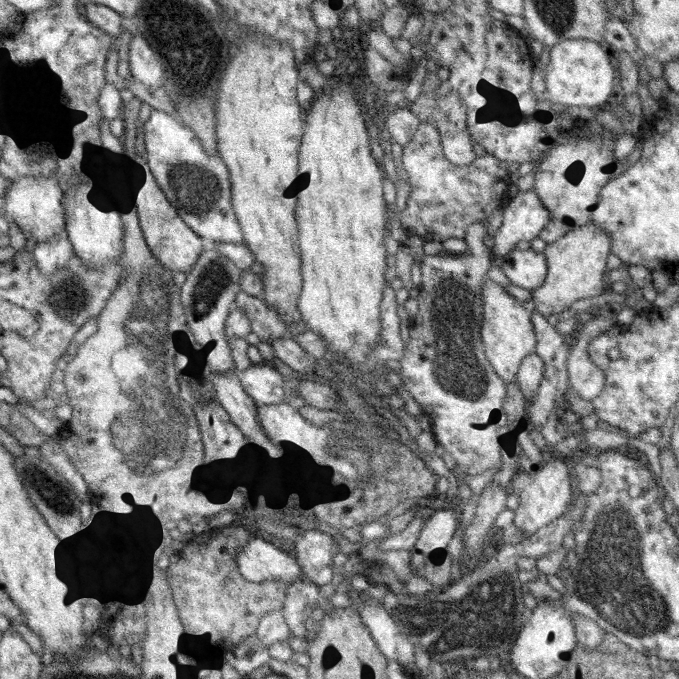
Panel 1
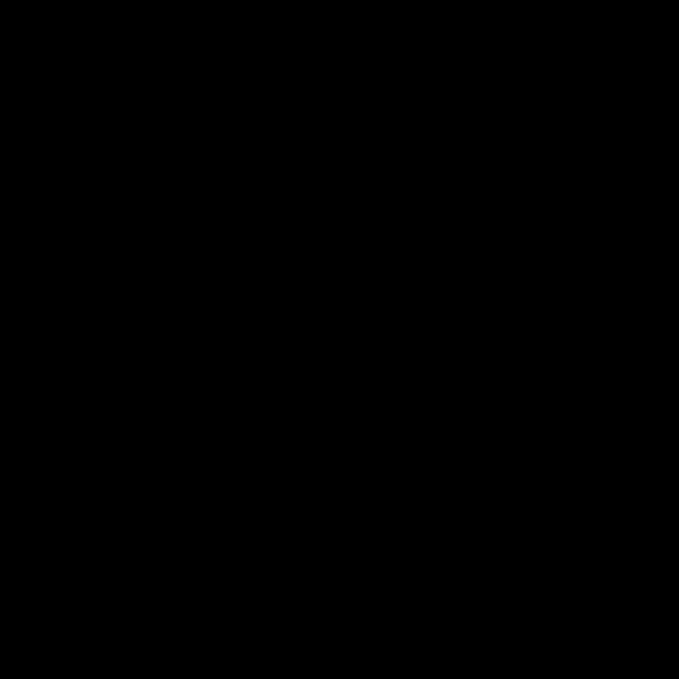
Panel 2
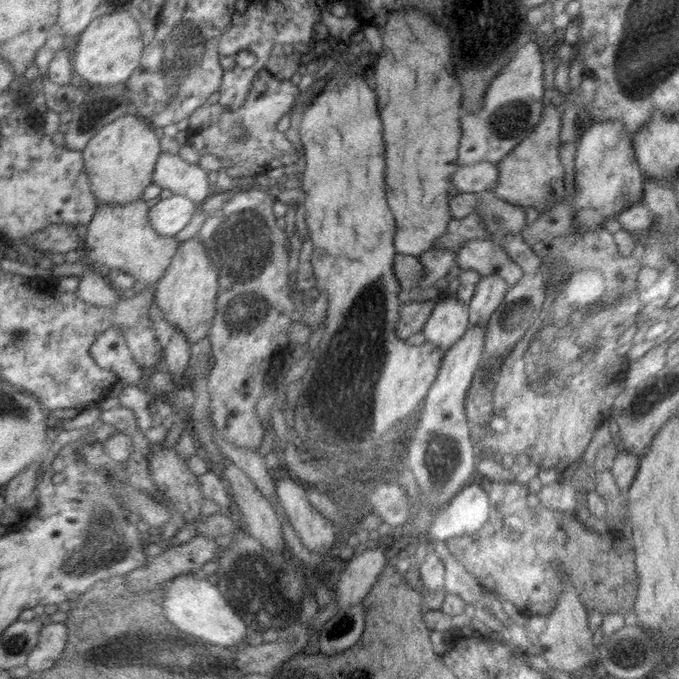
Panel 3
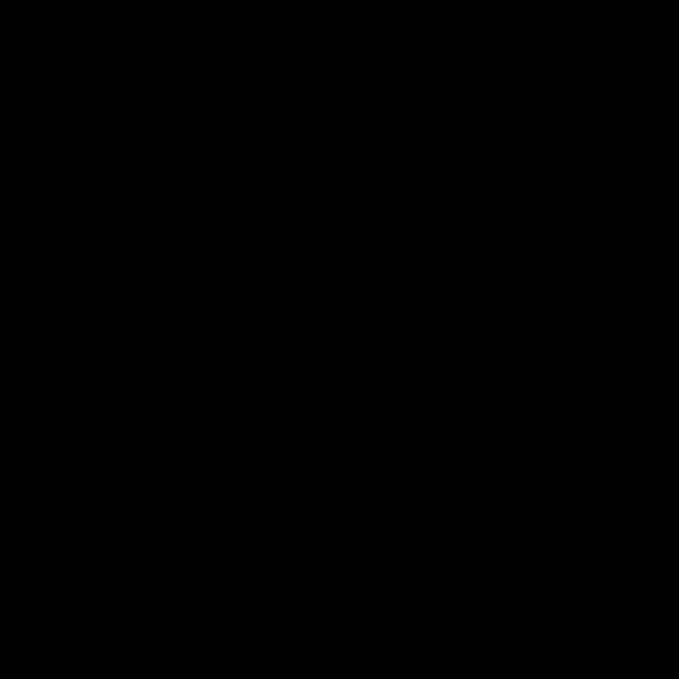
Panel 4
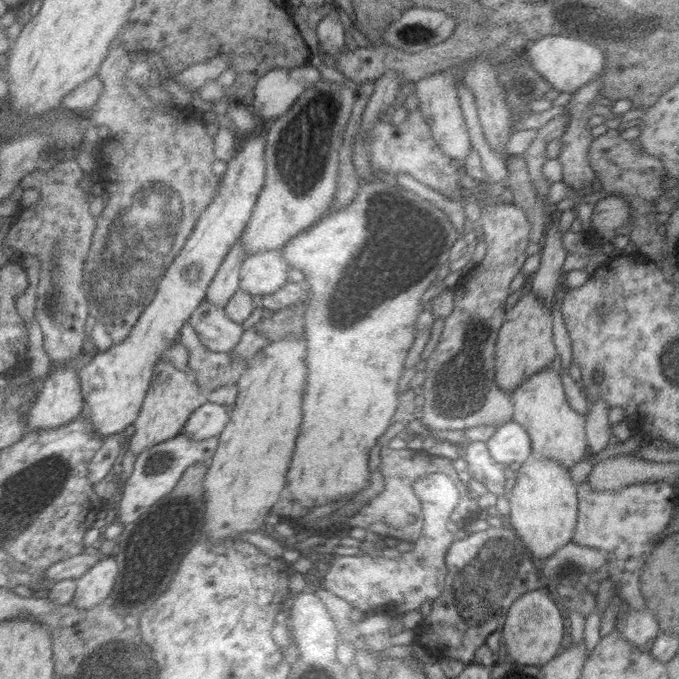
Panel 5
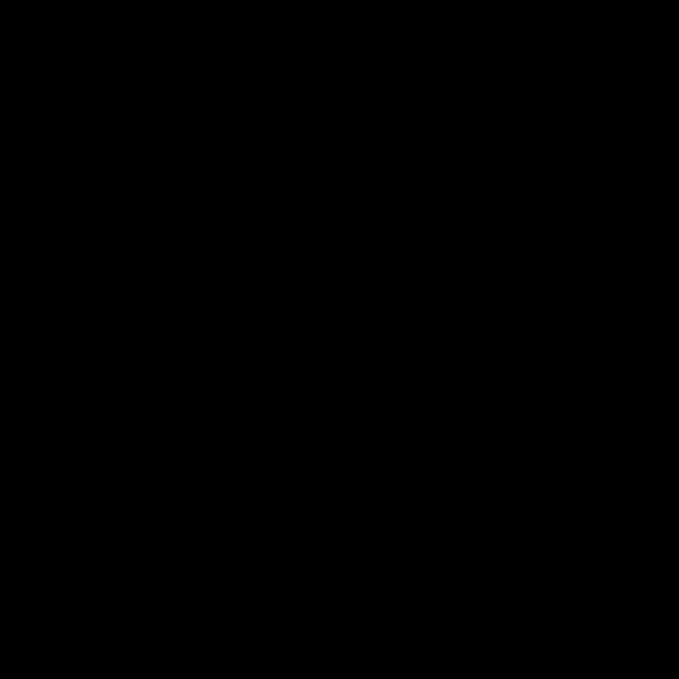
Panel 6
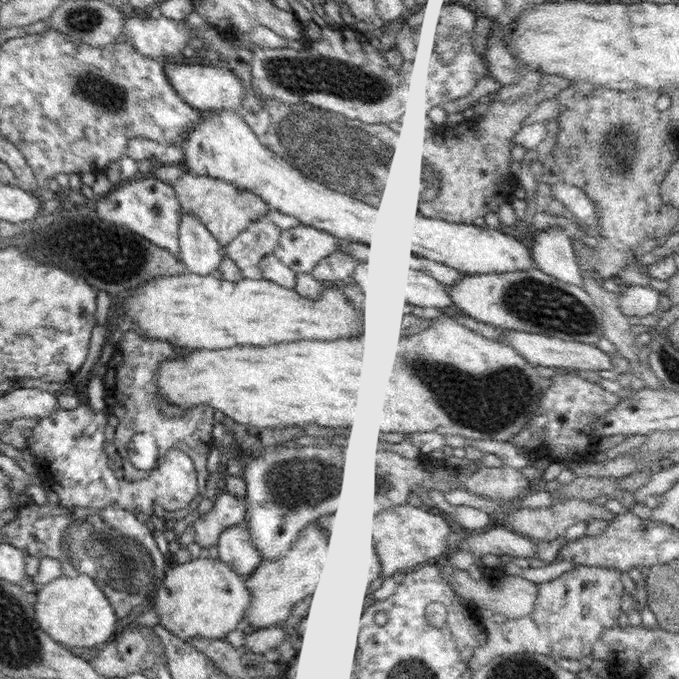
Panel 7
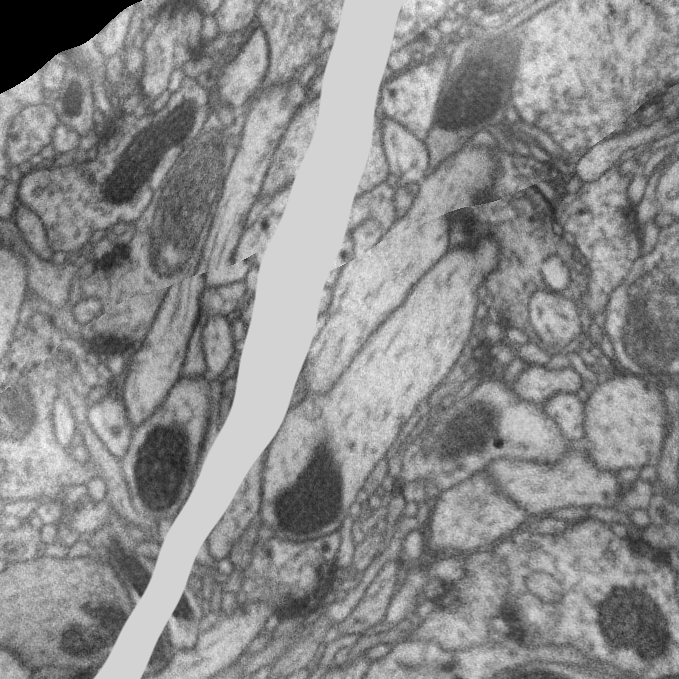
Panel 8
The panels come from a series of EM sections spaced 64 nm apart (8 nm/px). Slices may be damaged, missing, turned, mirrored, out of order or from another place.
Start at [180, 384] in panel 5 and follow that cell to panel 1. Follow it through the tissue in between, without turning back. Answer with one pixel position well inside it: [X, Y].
[177, 247]

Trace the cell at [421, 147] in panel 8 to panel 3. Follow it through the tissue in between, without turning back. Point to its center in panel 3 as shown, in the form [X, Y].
[480, 178]

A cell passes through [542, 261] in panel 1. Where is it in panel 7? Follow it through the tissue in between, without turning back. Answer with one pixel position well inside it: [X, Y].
[234, 547]

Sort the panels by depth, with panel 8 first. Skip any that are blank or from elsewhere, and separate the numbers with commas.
8, 7, 5, 3, 1

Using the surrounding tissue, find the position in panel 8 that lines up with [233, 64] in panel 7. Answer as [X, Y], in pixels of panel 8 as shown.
[217, 73]

